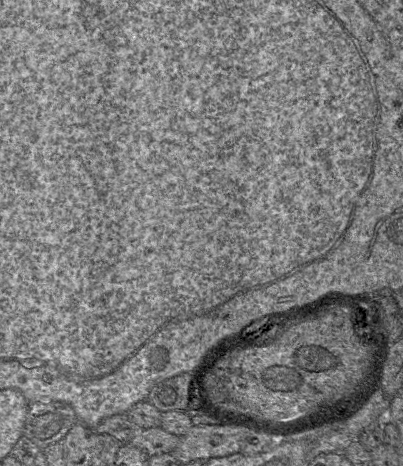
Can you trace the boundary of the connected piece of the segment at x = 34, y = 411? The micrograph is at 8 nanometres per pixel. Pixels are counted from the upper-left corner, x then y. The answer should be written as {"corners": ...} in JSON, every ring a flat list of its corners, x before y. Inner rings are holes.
{"corners":[[28,402,23,435,40,449,61,442,77,423,73,408,63,402]]}

